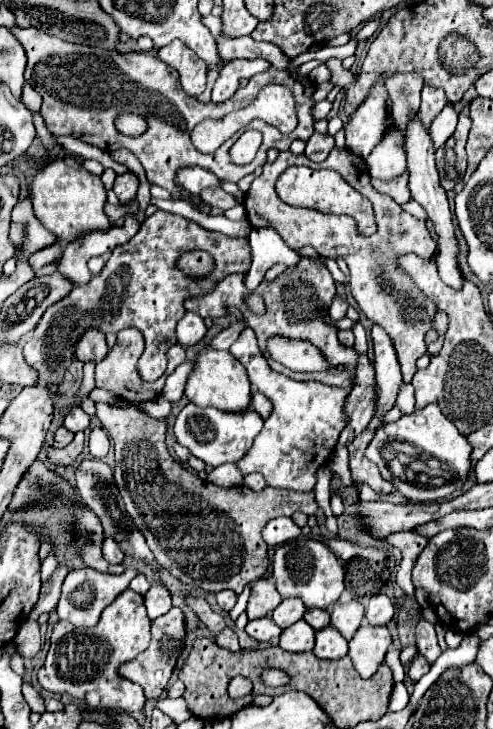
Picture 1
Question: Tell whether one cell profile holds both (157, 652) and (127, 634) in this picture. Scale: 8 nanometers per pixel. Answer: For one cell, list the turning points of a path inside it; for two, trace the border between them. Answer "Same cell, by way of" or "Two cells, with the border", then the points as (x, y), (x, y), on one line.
Two cells, with the border (123, 664), (133, 660), (133, 658), (136, 658), (149, 647), (152, 638), (150, 631), (152, 621)

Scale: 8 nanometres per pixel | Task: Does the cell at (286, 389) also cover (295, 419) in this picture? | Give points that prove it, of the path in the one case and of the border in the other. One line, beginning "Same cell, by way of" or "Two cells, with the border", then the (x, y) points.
Same cell, by way of (289, 404)

